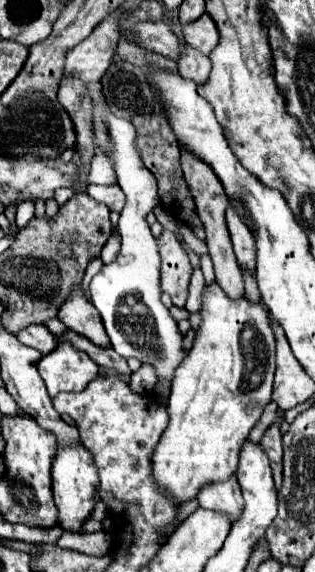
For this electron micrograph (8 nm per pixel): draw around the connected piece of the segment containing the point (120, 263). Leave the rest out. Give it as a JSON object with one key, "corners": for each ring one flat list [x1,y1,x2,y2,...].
{"corners":[[114,114,106,116,108,126,108,146,106,156,116,174,118,186,126,194,126,206,120,212,120,238,122,248,116,260,104,266,90,282,90,298,96,310,102,316,106,334,112,342,112,348,124,358,138,358,140,362,148,362,158,370,158,378,172,380,174,370,184,360,182,352,182,334,178,332,176,320,168,314,166,306,160,302,160,254,156,240,146,224,146,214,160,204,156,194,154,174,142,164,138,150,134,148,136,132,128,120,116,118]]}

